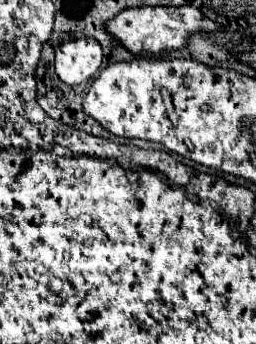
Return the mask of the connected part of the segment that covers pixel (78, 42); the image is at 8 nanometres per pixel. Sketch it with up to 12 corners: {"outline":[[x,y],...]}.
{"outline":[[92,37],[56,49],[56,75],[66,85],[90,81],[102,63]]}

